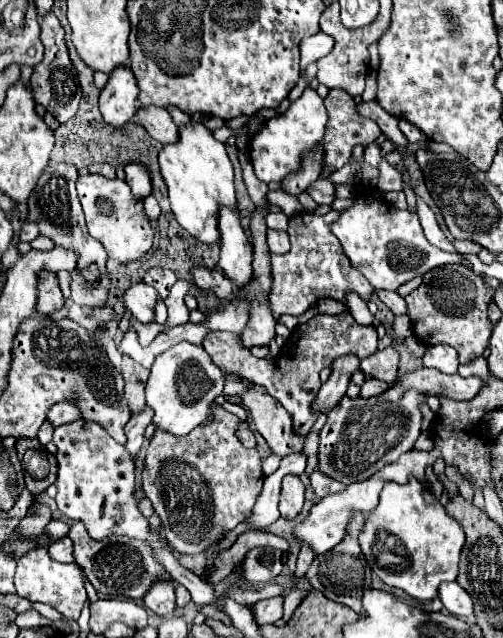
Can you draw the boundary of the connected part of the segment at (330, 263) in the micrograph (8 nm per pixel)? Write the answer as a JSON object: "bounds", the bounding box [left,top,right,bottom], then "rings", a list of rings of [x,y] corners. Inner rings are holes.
{"bounds":[267,211,375,319],"rings":[[[329,211],[327,215],[313,215],[313,213],[299,213],[289,221],[289,237],[291,237],[291,251],[285,255],[269,253],[271,259],[271,295],[267,295],[269,309],[275,319],[281,315],[303,315],[307,309],[315,307],[319,299],[335,299],[347,305],[347,293],[357,293],[363,301],[369,301],[371,293],[375,291],[367,279],[359,273],[359,269],[351,269],[347,255],[339,239],[331,231],[331,223],[339,219],[339,211]],[[347,267],[347,273],[341,271]]]}

